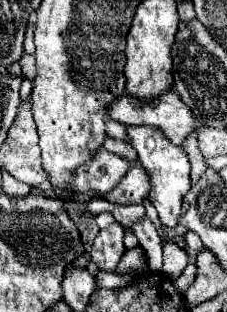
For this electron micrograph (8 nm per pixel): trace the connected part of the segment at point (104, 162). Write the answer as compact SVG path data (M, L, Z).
M104 147L98 149L94 153L94 159L86 165L82 165L82 169L78 169L78 173L74 173L74 181L72 187L78 193L84 191L98 191L100 195L106 195L110 189L114 189L120 179L126 175L126 171L132 167L130 161L108 153Z

